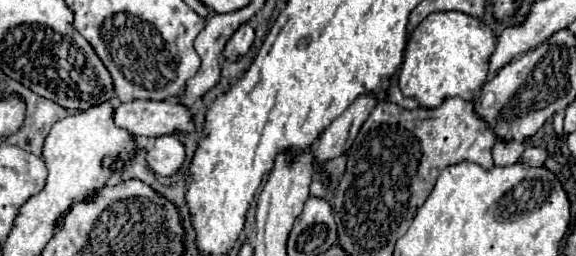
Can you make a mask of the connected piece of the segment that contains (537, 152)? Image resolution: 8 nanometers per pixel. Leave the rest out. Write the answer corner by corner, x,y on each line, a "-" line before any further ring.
528,146
526,150
524,150
524,154
522,154
522,162
526,162
526,164
532,164
532,166
542,166
546,159
549,157
548,152
544,150
544,148
534,148
534,146

